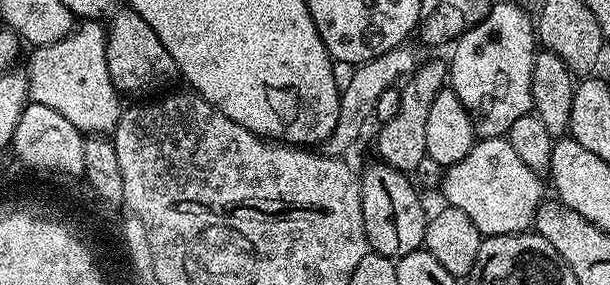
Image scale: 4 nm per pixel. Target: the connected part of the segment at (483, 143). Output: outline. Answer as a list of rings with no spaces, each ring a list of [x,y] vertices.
[[[507,138],[477,139],[462,162],[447,165],[442,185],[443,203],[462,210],[478,226],[481,237],[527,232],[533,227],[538,206],[546,196],[540,184],[543,184],[541,177],[522,163]]]

